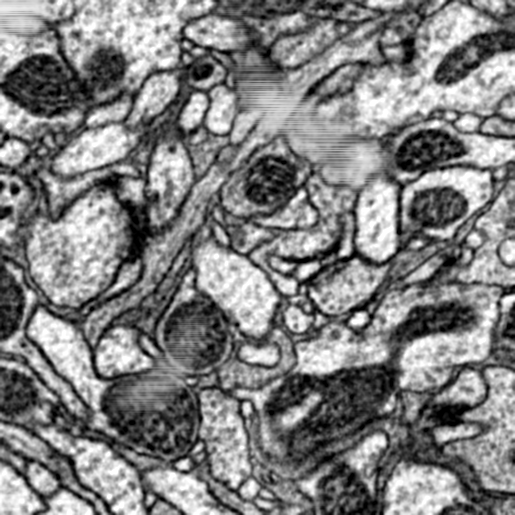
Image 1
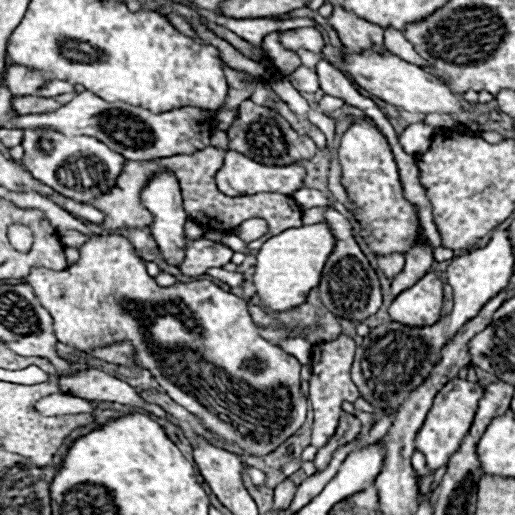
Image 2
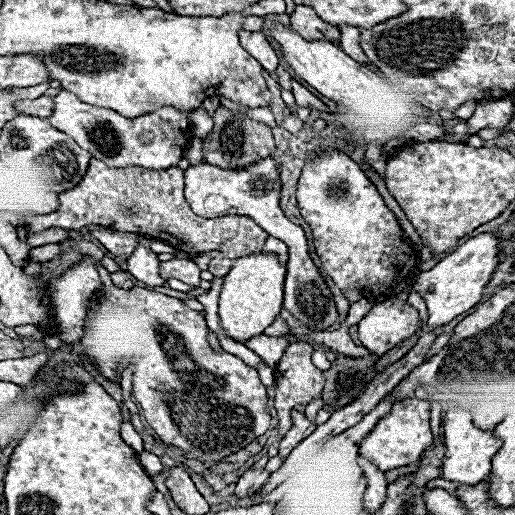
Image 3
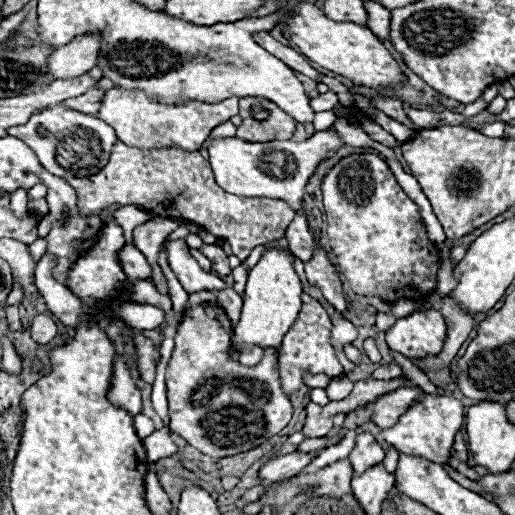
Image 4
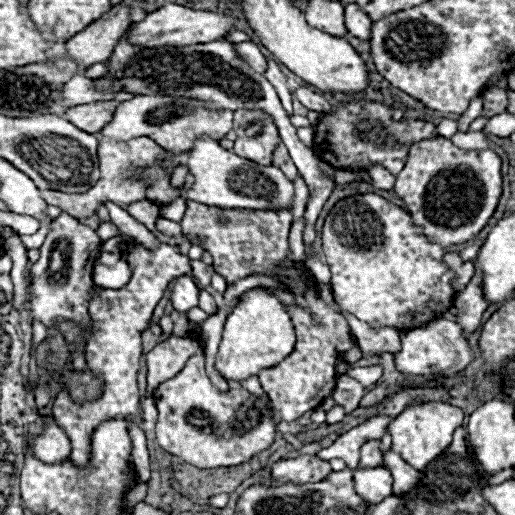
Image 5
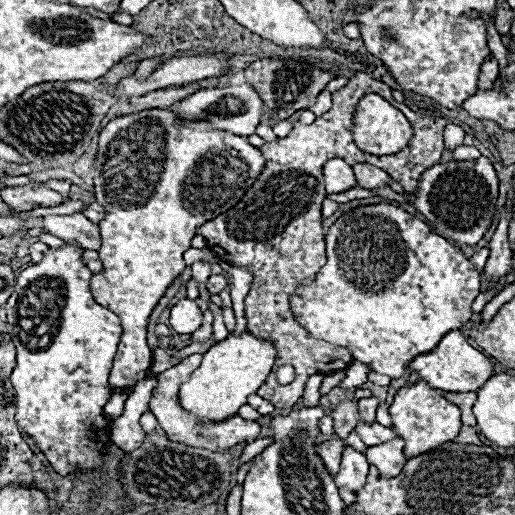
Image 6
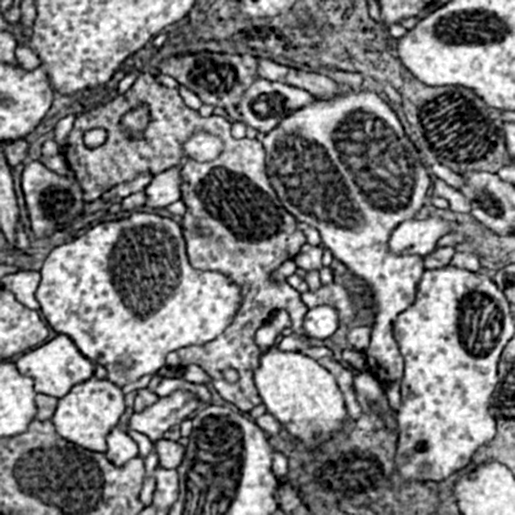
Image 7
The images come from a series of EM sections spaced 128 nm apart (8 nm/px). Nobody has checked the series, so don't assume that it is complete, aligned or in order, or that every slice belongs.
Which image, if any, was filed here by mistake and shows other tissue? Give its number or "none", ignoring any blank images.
none

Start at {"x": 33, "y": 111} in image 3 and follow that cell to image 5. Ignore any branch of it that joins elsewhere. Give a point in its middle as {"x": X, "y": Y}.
{"x": 92, "y": 118}

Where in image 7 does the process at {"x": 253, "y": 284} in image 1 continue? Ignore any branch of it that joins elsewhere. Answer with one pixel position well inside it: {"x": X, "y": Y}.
{"x": 304, "y": 397}

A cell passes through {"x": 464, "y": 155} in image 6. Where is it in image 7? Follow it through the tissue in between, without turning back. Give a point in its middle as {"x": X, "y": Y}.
{"x": 56, "y": 163}

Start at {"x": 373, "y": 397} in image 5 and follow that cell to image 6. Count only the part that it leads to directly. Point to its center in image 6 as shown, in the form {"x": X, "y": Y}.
{"x": 346, "y": 414}

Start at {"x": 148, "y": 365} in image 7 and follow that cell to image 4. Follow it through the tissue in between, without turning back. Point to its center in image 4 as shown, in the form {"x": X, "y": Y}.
{"x": 380, "y": 243}

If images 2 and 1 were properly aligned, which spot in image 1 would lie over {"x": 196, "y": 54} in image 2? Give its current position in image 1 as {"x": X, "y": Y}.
{"x": 327, "y": 92}

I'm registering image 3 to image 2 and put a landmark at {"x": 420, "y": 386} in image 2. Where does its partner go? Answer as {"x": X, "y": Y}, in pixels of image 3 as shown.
{"x": 378, "y": 400}

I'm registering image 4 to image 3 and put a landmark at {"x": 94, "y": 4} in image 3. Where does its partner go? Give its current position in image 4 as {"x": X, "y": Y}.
{"x": 124, "y": 3}

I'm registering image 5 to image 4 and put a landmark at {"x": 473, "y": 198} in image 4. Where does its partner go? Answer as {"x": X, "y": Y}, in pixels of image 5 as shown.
{"x": 463, "y": 214}

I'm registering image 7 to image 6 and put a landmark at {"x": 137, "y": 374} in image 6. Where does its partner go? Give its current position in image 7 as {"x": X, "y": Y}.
{"x": 377, "y": 374}

